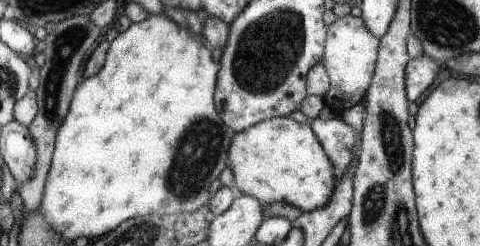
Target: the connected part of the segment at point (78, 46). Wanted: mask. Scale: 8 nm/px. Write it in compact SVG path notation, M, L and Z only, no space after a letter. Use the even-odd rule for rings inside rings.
M72 16L55 23L55 27L45 35L45 63L38 69L38 87L35 89L38 111L31 124L26 128L36 152L33 172L24 183L18 185L18 193L23 202L23 212L34 213L42 199L43 185L49 170L52 150L54 149L54 136L61 121L67 114L75 87L77 75L81 67L81 59L85 51L95 40L104 34L105 30L99 30L87 16Z

